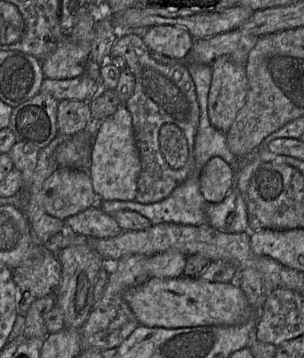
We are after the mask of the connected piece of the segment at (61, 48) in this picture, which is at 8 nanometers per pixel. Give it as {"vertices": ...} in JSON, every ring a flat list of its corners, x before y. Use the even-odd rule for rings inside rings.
{"vertices":[[68,33,58,47,41,60,45,78,71,79,85,73,91,42,74,43]]}

